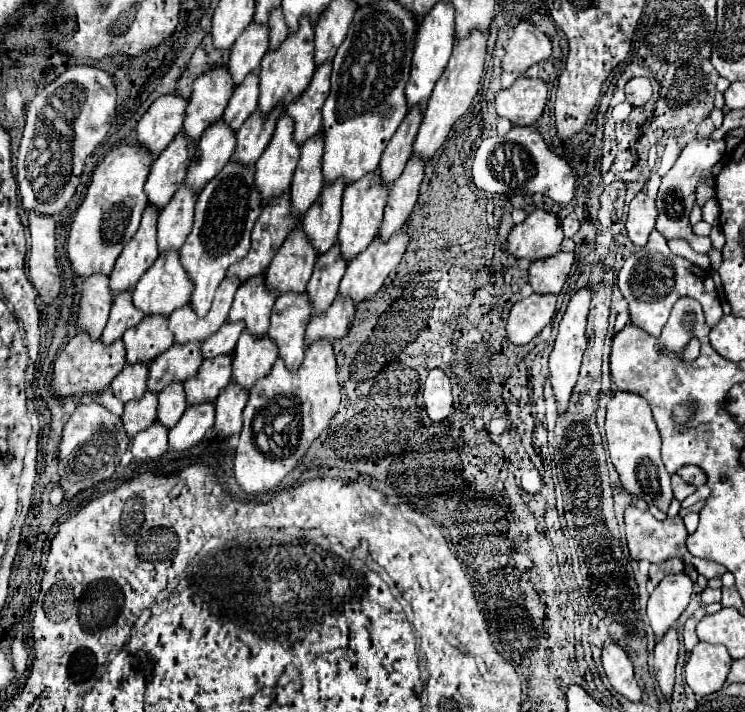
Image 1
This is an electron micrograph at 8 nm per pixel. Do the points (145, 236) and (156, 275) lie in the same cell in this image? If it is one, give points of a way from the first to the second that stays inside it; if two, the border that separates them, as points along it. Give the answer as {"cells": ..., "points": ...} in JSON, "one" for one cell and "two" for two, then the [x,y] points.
{"cells":"two","points":[[131,292],[136,288],[138,281],[143,278],[144,273],[155,263],[159,254]]}

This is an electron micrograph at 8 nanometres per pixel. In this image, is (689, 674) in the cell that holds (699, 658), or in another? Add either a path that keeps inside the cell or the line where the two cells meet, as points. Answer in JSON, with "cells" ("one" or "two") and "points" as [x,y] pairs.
{"cells":"one","points":[[698,667]]}

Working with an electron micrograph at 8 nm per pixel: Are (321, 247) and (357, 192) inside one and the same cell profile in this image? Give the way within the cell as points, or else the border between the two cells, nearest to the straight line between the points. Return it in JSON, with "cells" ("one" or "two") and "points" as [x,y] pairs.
{"cells":"two","points":[[337,244],[338,231],[340,230],[341,225],[341,202],[345,186]]}

